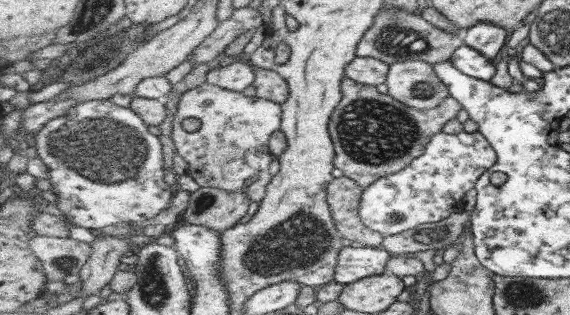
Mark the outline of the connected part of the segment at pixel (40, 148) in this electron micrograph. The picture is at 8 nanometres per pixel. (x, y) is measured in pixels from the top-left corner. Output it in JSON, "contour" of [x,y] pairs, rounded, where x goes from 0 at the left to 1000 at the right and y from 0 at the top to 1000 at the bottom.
{"contour":[[[189,317],[140,324],[84,384],[67,419],[63,444],[58,483],[84,530],[84,575],[91,578],[98,657],[133,717],[165,733],[214,702],[256,702],[298,654],[302,600],[288,575],[289,505],[282,438],[260,416],[253,375],[230,340]]]}

